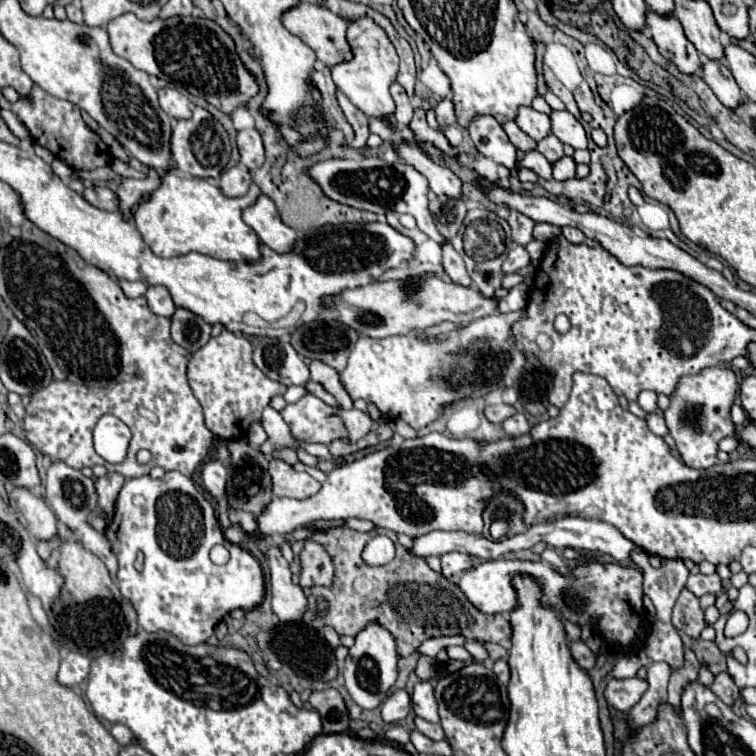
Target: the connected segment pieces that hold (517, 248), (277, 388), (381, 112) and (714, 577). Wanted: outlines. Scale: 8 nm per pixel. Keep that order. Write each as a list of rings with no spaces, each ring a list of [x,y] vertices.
[[[514,245],[510,251],[508,251],[508,257],[502,265],[502,271],[504,273],[516,273],[518,269],[530,265],[530,253],[526,251],[524,245]]]
[[[224,329],[194,355],[194,395],[202,403],[206,427],[220,439],[246,437],[250,423],[260,421],[262,409],[274,395],[282,395],[284,391],[284,385],[266,377],[252,363],[252,343],[244,335]]]
[[[358,17],[358,21],[348,21],[346,39],[352,51],[352,59],[330,67],[336,87],[368,117],[392,119],[394,101],[388,93],[388,87],[398,73],[398,53],[390,37],[386,37],[386,31],[374,19]]]
[[[702,573],[690,575],[686,587],[688,587],[696,597],[702,597],[702,595],[706,595],[706,593],[720,595],[720,593],[724,591],[718,573],[712,573],[712,575],[702,575]]]

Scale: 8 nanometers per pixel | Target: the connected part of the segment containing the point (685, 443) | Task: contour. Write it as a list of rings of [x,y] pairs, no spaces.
[[[724,365],[704,369],[700,375],[682,377],[676,391],[670,397],[670,407],[664,411],[666,425],[670,435],[676,441],[678,453],[688,467],[708,469],[716,465],[718,441],[728,436],[734,436],[734,423],[730,419],[730,405],[734,403],[738,383],[736,375]]]

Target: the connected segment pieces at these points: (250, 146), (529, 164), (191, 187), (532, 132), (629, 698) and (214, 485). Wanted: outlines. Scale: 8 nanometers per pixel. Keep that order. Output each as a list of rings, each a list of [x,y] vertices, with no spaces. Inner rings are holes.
[[[244,129],[236,137],[240,149],[240,163],[248,169],[258,169],[264,163],[264,145],[256,129]]]
[[[537,150],[526,153],[520,167],[532,169],[538,177],[544,179],[552,179],[552,165],[548,160]]]
[[[168,171],[162,175],[160,187],[134,209],[134,221],[144,243],[158,257],[176,257],[196,251],[222,261],[258,261],[260,239],[240,217],[244,207],[256,201],[258,193],[258,185],[252,183],[244,197],[232,199],[224,197],[218,187],[200,177],[178,177]]]
[[[532,107],[518,109],[516,125],[536,141],[544,139],[550,133],[550,117],[546,113],[538,113]]]
[[[632,677],[632,679],[610,679],[604,691],[608,705],[616,707],[618,711],[630,711],[646,691],[646,679]]]
[[[210,459],[202,467],[202,481],[204,489],[220,503],[226,507],[226,495],[224,495],[224,485],[226,485],[228,471],[218,459]]]

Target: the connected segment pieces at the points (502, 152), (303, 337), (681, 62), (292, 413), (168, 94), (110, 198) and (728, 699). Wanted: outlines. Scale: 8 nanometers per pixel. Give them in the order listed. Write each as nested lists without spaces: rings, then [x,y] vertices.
[[[490,115],[474,117],[474,121],[470,121],[468,125],[468,135],[480,155],[494,159],[496,163],[506,165],[508,169],[514,167],[516,148],[504,133],[502,125],[494,121],[494,117]]]
[[[336,319],[300,325],[292,333],[292,347],[306,359],[320,359],[338,373],[346,369],[346,361],[358,341],[358,333]]]
[[[646,13],[646,25],[652,29],[652,39],[664,59],[672,61],[682,73],[694,75],[700,69],[700,57],[696,47],[686,39],[680,21],[670,17],[658,17],[658,13]]]
[[[308,393],[296,403],[288,403],[280,415],[288,423],[292,435],[304,443],[330,445],[334,439],[346,437],[346,425],[338,417],[338,407],[326,405]]]
[[[164,87],[158,91],[160,107],[174,119],[190,119],[192,117],[192,103],[188,97],[184,97],[176,87]]]
[[[86,187],[84,199],[98,209],[118,211],[118,195],[108,187]]]
[[[726,671],[720,673],[720,675],[716,675],[716,679],[714,679],[714,683],[710,685],[710,689],[712,689],[712,693],[714,693],[718,699],[722,699],[728,707],[732,707],[734,701],[740,697],[738,685],[734,685],[732,677],[730,677]]]

